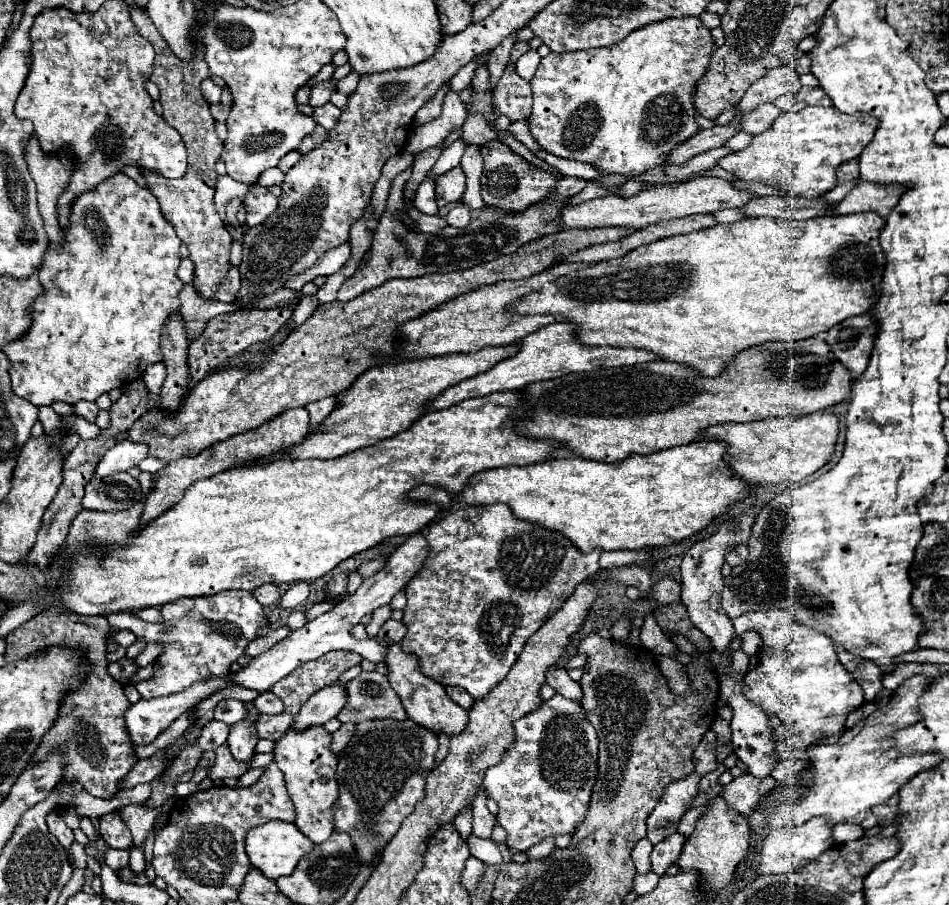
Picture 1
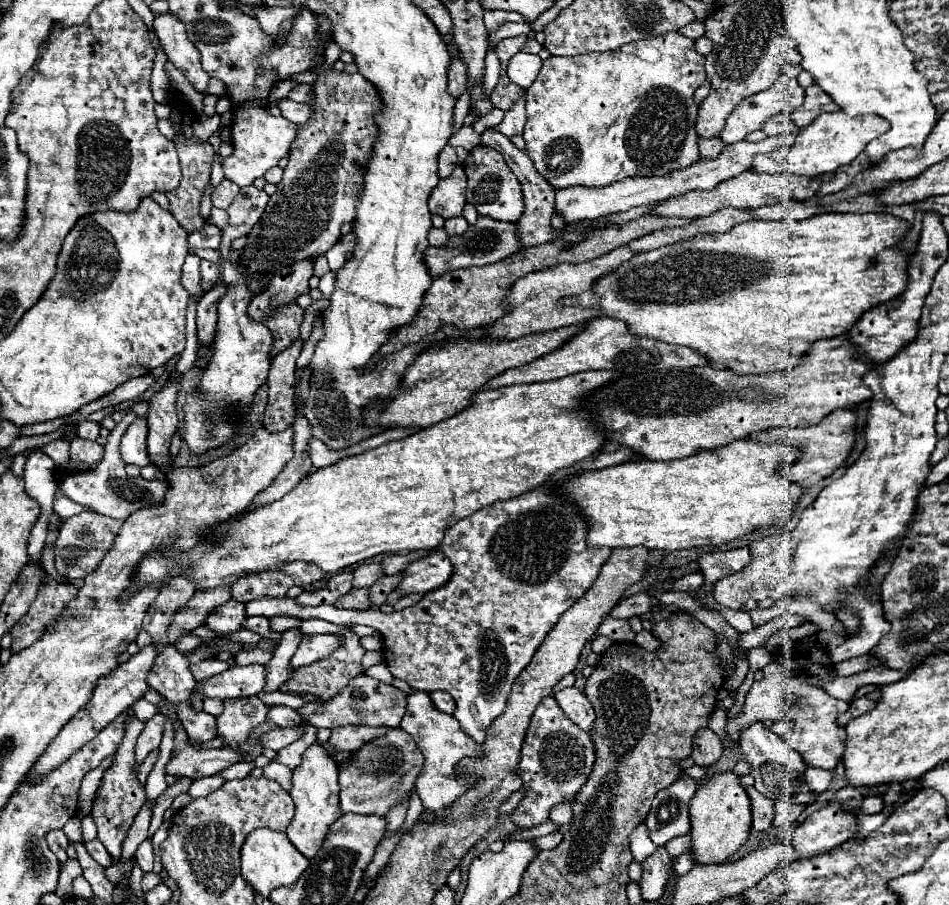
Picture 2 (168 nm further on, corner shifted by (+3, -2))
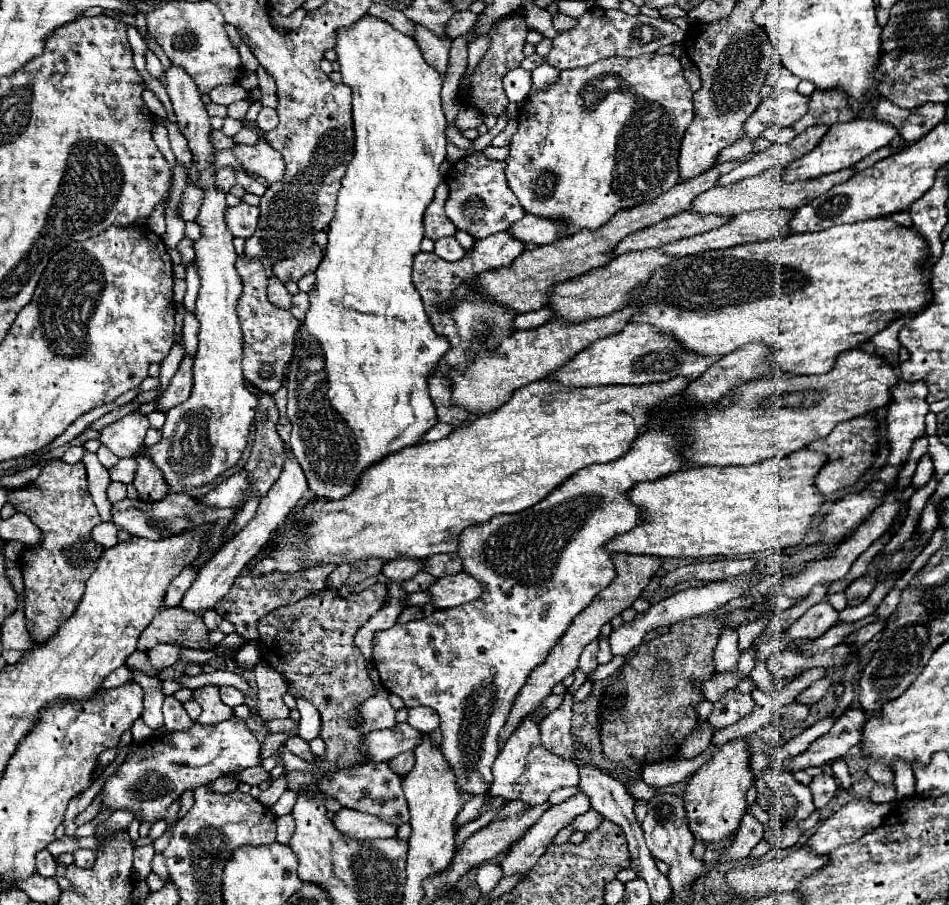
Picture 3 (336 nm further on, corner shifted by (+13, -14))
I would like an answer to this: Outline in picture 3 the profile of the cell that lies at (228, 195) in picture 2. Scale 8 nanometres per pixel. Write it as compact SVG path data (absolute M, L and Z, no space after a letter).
M219 168L217 172L217 186L227 192L235 184L235 170L233 168Z

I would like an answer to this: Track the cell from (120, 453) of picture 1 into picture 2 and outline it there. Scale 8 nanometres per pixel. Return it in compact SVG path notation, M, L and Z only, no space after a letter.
M135 420L121 438L121 458L125 464L147 466L151 460L147 458L147 422Z

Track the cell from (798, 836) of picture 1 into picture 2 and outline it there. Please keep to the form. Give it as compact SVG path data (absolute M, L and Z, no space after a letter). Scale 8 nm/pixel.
M827 804L801 822L787 842L799 858L807 858L819 850L831 850L843 844L853 836L853 832L855 816L841 804Z

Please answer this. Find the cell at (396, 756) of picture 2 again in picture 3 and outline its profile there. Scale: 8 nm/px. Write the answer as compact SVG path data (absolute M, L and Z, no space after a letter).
M411 750L411 752L399 754L397 758L389 760L387 764L389 764L389 768L391 768L393 772L397 772L397 774L407 774L407 772L413 770L413 764L415 764L415 752Z

